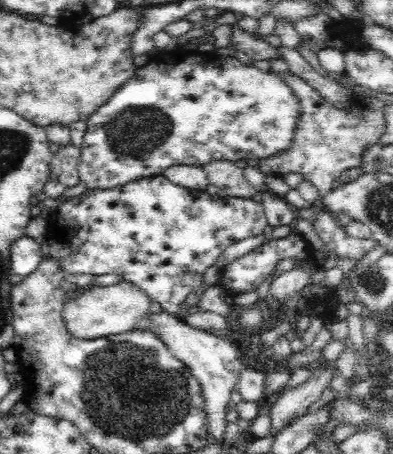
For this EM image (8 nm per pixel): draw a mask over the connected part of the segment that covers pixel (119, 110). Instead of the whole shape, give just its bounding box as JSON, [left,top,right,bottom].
[77,47,301,190]

